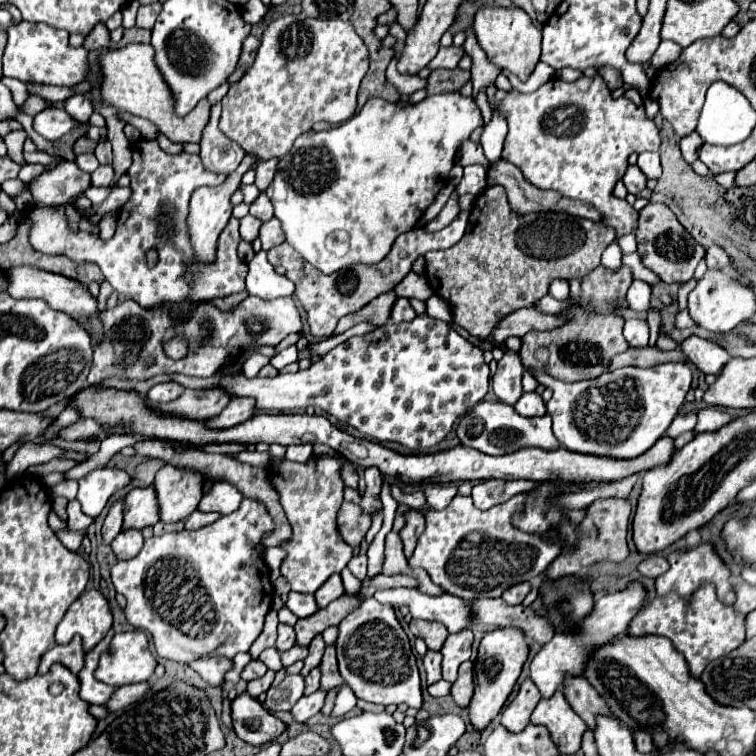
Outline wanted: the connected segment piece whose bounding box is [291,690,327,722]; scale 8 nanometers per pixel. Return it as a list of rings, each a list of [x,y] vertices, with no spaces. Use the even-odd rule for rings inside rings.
[[[317,690],[317,692],[309,694],[309,696],[301,696],[299,702],[291,708],[295,720],[299,720],[299,722],[307,722],[313,714],[317,714],[317,712],[323,708],[325,696],[327,696],[327,692],[323,692],[323,690]]]

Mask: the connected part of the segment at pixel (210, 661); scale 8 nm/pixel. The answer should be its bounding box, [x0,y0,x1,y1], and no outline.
[189,658,233,686]

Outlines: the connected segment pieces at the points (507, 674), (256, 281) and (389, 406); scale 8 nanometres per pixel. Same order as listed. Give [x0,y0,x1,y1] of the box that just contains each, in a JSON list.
[[467,628,529,730],[247,250,295,300],[221,316,491,452]]

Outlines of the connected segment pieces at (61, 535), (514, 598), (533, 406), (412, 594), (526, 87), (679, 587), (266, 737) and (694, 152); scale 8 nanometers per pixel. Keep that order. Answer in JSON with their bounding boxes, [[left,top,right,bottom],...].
[[55,529,87,552],[501,582,531,604],[513,392,545,416],[373,588,471,632],[502,61,555,93],[655,544,735,606],[231,694,287,746],[681,132,703,164]]

